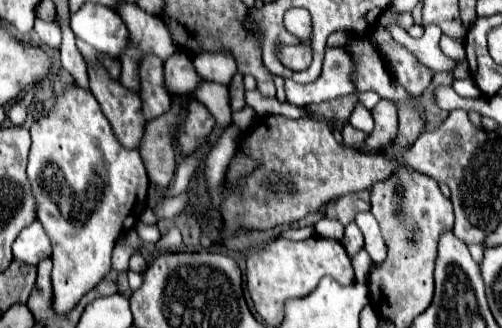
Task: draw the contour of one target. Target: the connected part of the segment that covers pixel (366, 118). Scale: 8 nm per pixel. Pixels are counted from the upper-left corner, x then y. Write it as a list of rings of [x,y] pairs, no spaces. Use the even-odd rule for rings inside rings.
[[[356,104],[356,108],[354,108],[354,112],[352,112],[352,116],[350,116],[348,122],[350,122],[354,128],[362,130],[362,132],[372,132],[372,128],[374,128],[372,114],[370,114],[368,108],[362,106],[362,104]]]

